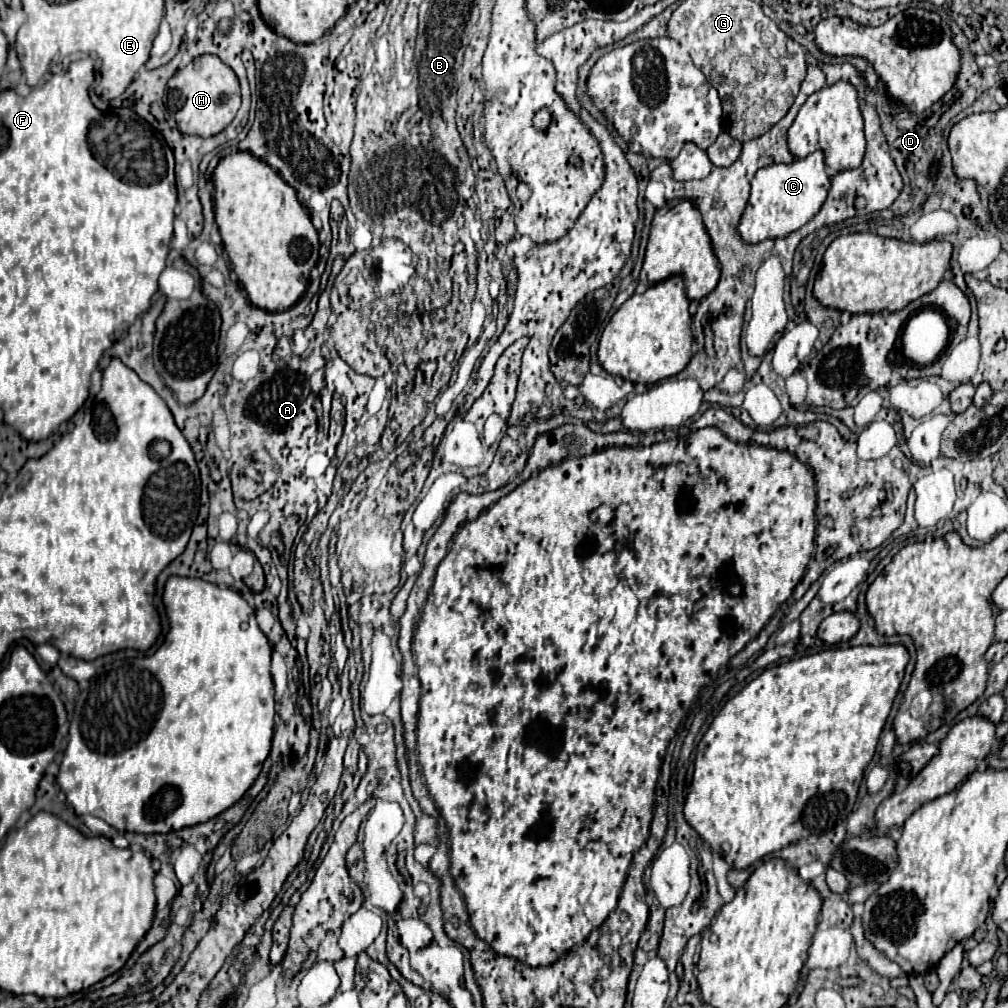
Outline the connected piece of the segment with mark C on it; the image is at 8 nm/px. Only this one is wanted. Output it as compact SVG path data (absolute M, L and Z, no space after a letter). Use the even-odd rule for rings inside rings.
M816 151L806 159L794 159L788 165L770 165L756 173L752 179L750 199L738 221L738 233L744 243L760 243L764 239L786 237L808 223L826 201L830 189L830 177L826 175L824 155Z

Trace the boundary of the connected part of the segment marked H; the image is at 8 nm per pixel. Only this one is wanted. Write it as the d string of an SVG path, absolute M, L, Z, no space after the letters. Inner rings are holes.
M200 55L178 71L166 87L166 109L176 119L180 133L212 137L224 131L240 107L240 85L234 71L216 55Z

